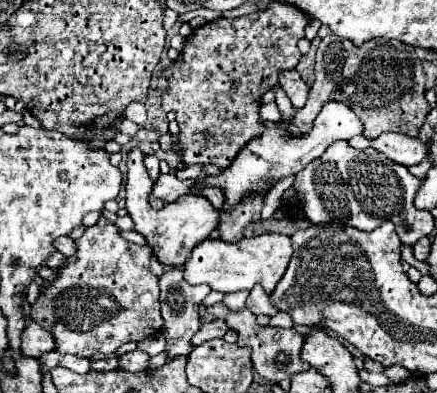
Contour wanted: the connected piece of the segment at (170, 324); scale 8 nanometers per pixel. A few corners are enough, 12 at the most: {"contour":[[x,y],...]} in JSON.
{"contour":[[183,268],[159,276],[169,360],[189,356],[197,306],[211,292],[183,280]]}

